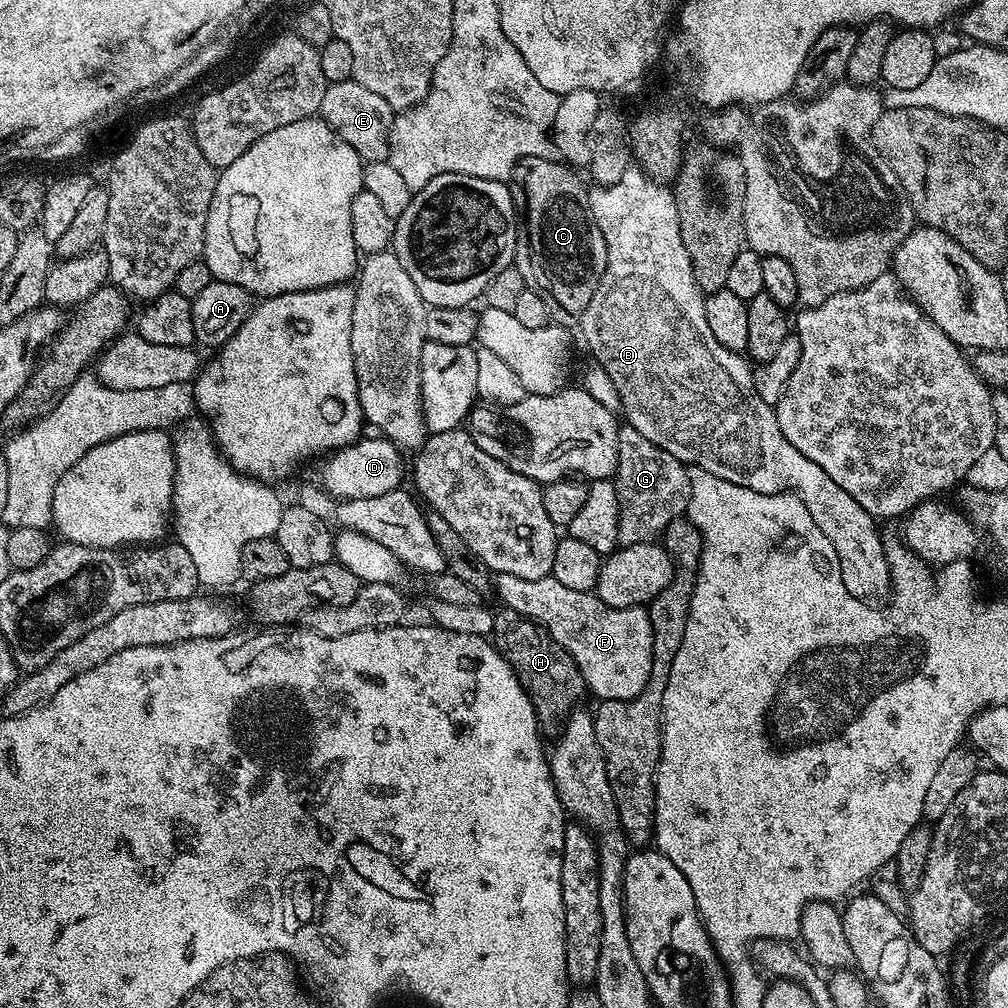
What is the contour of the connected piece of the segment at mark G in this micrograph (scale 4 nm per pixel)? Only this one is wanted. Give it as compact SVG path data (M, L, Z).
M624 422L618 430L618 462L614 477L618 494L618 538L620 544L650 544L659 541L670 522L681 519L692 497L688 468L674 454L654 446Z

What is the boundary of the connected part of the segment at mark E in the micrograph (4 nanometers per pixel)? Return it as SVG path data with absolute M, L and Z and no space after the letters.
M353 79L329 84L326 94L322 94L322 106L318 113L319 119L326 121L365 162L387 160L393 115L394 110L384 99Z

